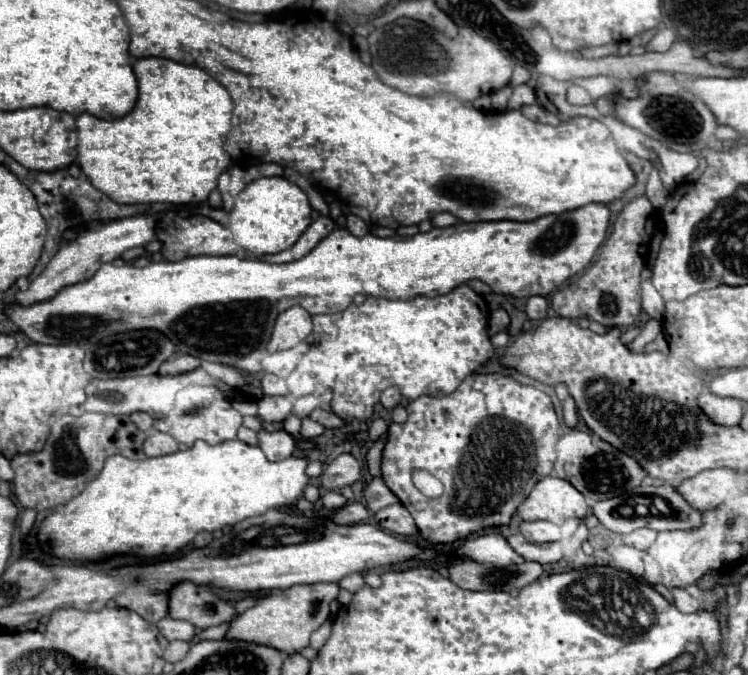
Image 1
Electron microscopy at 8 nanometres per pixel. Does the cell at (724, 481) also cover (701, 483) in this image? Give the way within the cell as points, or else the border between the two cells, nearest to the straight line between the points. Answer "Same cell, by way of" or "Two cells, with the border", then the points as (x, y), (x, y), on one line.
Same cell, by way of (713, 481)

